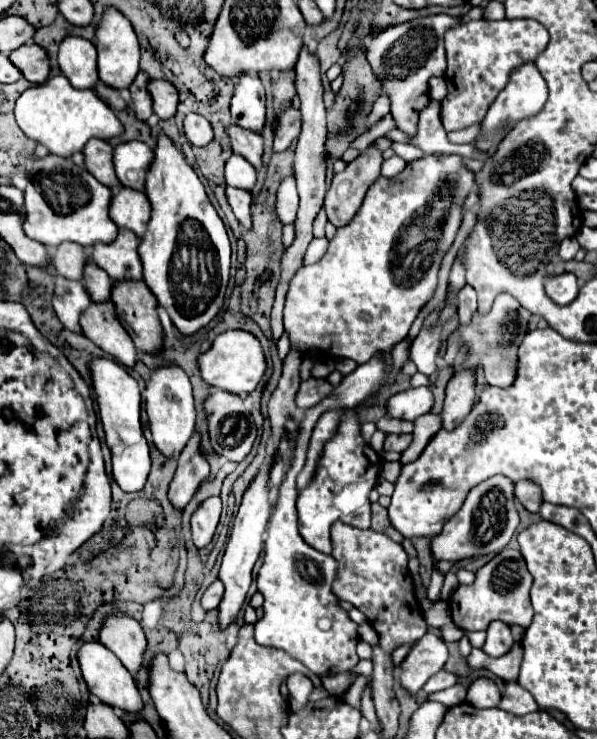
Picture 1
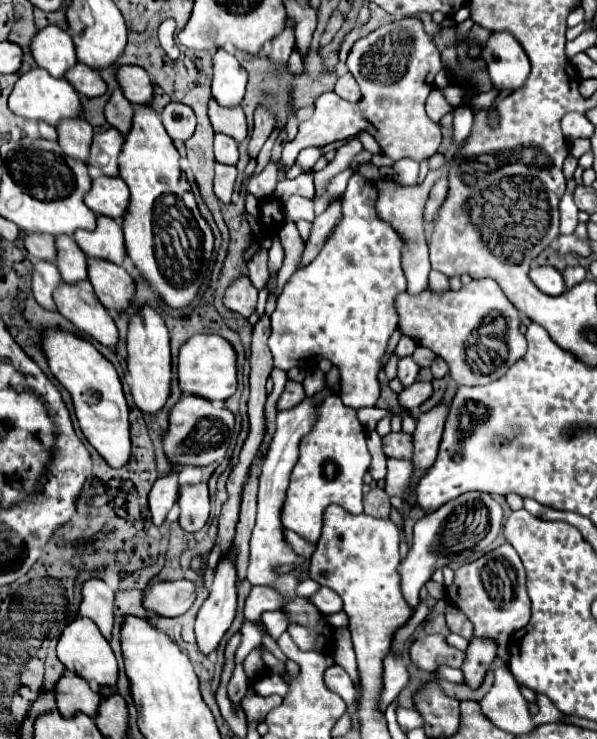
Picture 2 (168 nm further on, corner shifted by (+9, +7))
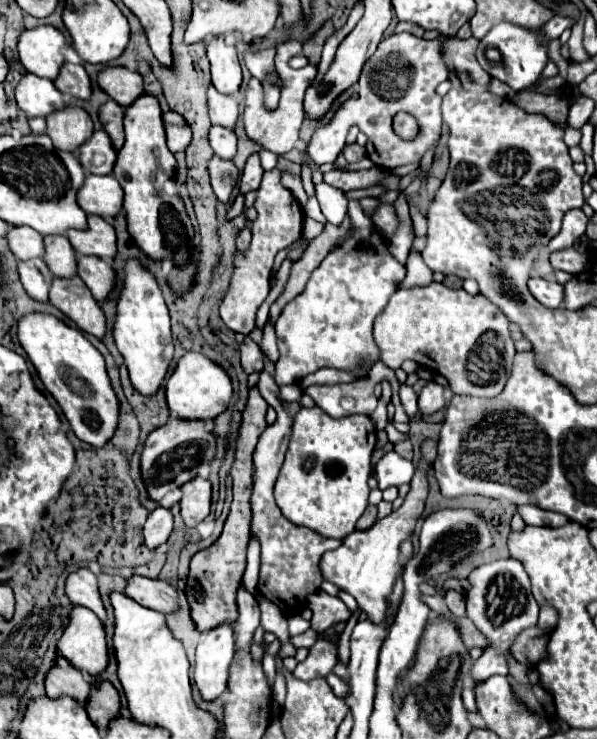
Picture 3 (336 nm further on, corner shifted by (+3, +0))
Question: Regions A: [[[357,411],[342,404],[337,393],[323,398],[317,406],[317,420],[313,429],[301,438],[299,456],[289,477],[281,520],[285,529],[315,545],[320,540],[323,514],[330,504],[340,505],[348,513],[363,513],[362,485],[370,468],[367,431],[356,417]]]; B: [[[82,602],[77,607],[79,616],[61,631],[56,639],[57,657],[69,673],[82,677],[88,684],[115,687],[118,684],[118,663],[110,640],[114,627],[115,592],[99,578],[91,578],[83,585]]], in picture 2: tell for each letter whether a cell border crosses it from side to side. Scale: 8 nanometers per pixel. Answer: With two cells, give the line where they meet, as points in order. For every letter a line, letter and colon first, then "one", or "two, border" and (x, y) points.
A: one
B: two, border (79, 616), (87, 617), (107, 640)

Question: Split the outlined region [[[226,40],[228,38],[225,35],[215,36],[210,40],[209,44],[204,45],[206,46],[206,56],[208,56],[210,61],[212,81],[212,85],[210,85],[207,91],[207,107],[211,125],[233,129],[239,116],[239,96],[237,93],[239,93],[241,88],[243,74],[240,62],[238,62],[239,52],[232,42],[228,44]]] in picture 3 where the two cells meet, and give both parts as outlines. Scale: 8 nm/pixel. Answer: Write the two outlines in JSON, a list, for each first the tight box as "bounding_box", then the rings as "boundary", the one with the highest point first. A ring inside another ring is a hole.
[{"bounding_box":[206,36,242,95],"boundary":[[[215,36],[206,46],[206,56],[210,61],[212,85],[227,95],[238,95],[242,82],[242,70],[235,45],[226,42],[228,38]]]},{"bounding_box":[207,85,239,129],"boundary":[[[213,85],[207,91],[207,107],[211,125],[233,129],[239,116],[238,95],[218,92]]]}]

